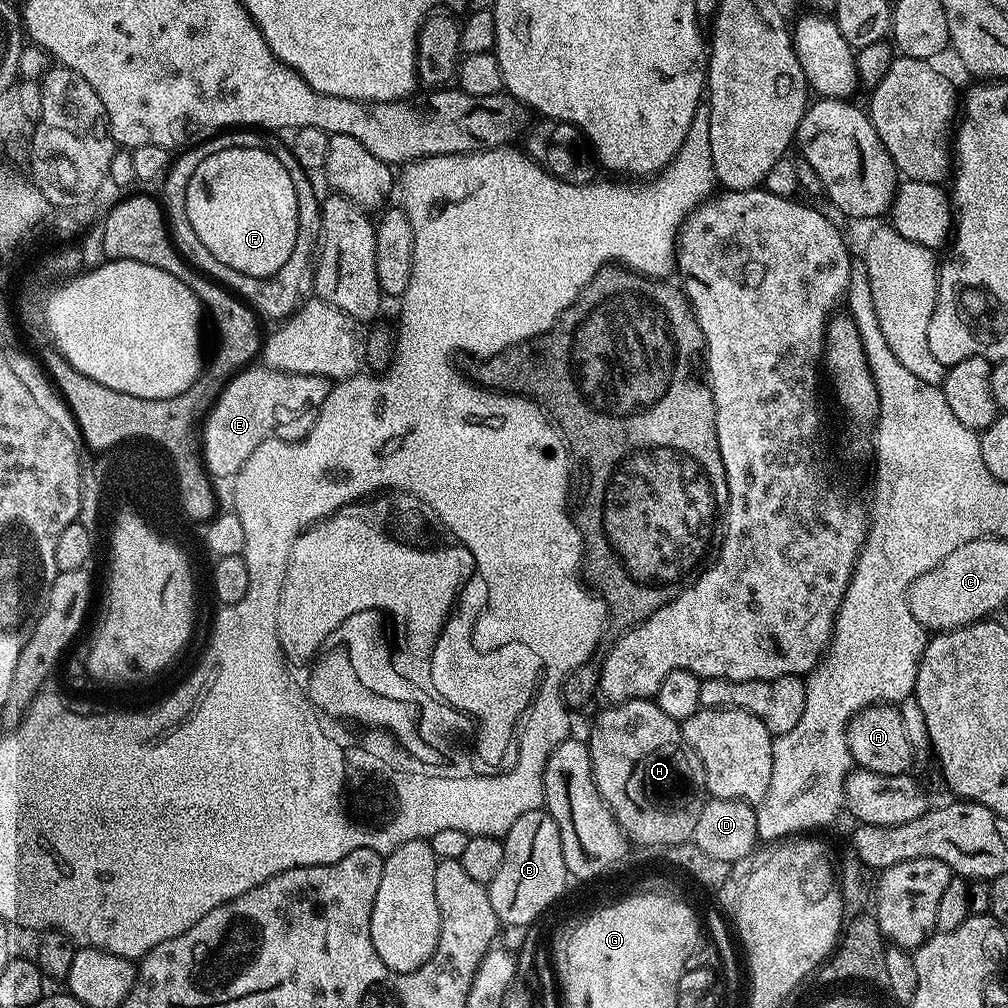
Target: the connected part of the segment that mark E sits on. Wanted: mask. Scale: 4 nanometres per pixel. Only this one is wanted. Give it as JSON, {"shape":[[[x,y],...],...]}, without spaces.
{"shape":[[[248,366],[228,381],[216,404],[202,425],[202,451],[208,475],[235,477],[242,470],[246,458],[258,450],[264,440],[273,435],[280,411],[289,408],[292,412],[304,412],[307,408],[319,409],[330,394],[333,381],[318,374],[283,372],[267,366]]]}

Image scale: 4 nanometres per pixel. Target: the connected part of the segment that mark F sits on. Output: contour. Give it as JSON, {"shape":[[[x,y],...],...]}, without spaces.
{"shape":[[[230,148],[210,157],[201,155],[198,160],[196,169],[188,176],[182,207],[190,218],[190,226],[194,226],[194,234],[198,234],[202,241],[202,246],[206,246],[206,250],[210,250],[218,262],[242,274],[268,276],[280,270],[294,249],[298,209],[294,186],[284,182],[287,181],[286,169],[275,158],[273,151],[267,148]]]}

